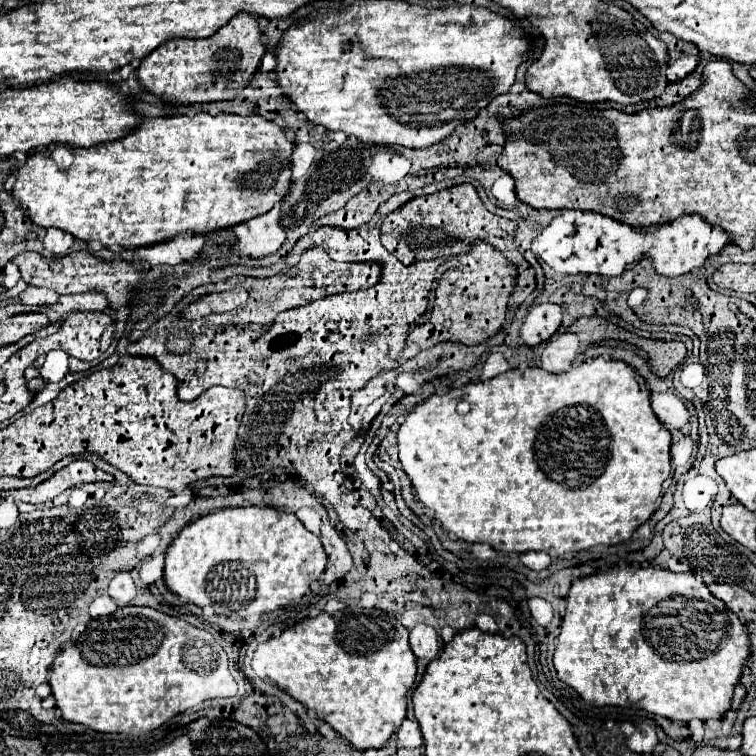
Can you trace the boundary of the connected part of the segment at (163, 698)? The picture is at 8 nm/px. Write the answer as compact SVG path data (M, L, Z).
M131 605L131 607L121 607L121 609L117 609L115 613L111 613L111 615L107 615L107 617L93 619L93 621L87 625L87 631L85 631L81 637L77 637L73 643L75 643L75 645L63 649L63 651L57 655L57 659L55 659L55 663L53 663L53 677L51 677L49 685L51 685L51 689L53 689L53 695L55 695L55 699L57 699L57 707L61 709L65 721L87 725L87 727L91 727L93 731L99 731L99 733L127 733L127 735L139 737L139 735L145 735L145 733L149 733L149 731L155 731L157 727L161 727L161 725L163 725L165 721L169 721L171 717L175 717L175 715L179 715L179 713L183 713L183 711L187 711L187 709L199 705L199 703L205 701L205 699L233 697L233 695L237 695L237 683L235 683L235 679L231 677L229 667L227 667L227 653L225 653L223 647L217 643L217 639L215 639L211 633L207 633L207 631L203 631L203 629L197 629L197 627L193 627L191 623L187 623L187 621L183 621L183 619L179 619L179 617L169 617L169 615L165 615L165 613L157 611L157 609L151 609L151 607L133 607L133 605Z

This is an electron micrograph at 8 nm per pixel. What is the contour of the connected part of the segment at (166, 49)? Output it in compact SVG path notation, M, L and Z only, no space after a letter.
M239 13L207 39L167 41L141 61L137 75L145 89L177 105L235 99L249 85L267 51L261 37L263 33L257 19Z

